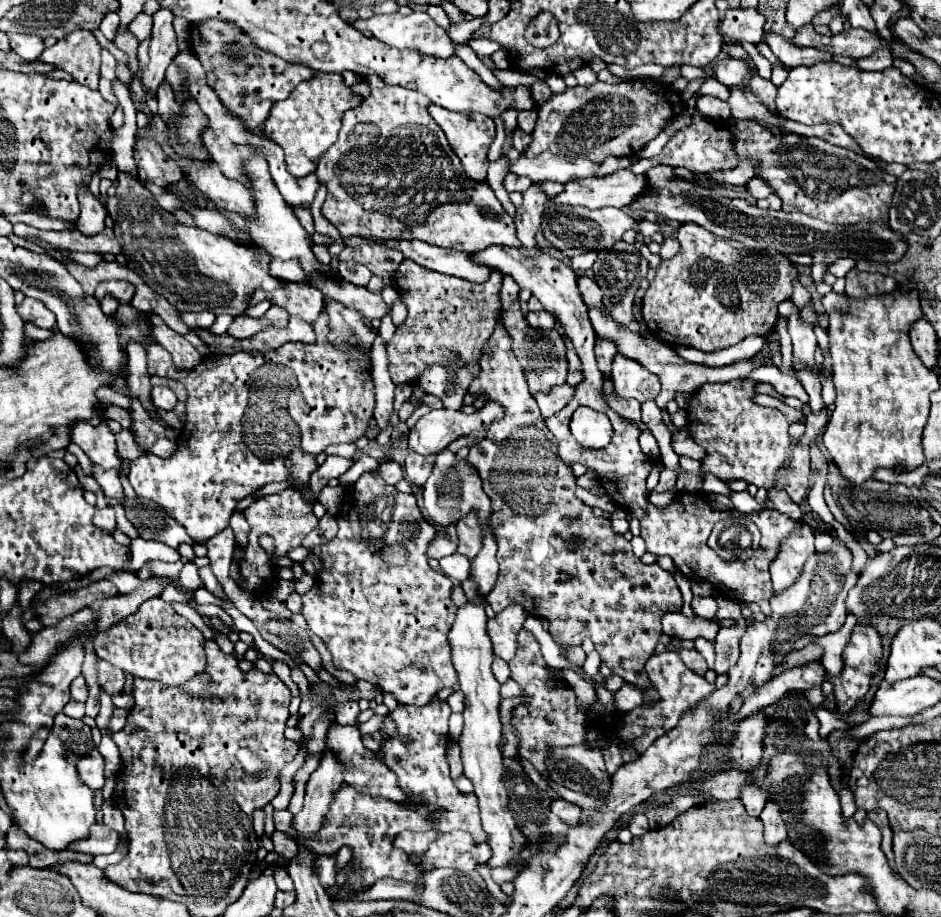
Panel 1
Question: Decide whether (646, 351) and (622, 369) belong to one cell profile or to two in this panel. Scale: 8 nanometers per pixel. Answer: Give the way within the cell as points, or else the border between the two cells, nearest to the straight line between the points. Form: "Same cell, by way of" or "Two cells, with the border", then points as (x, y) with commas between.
Two cells, with the border (618, 354), (637, 361), (642, 367), (645, 367), (660, 378), (662, 388), (655, 400)

